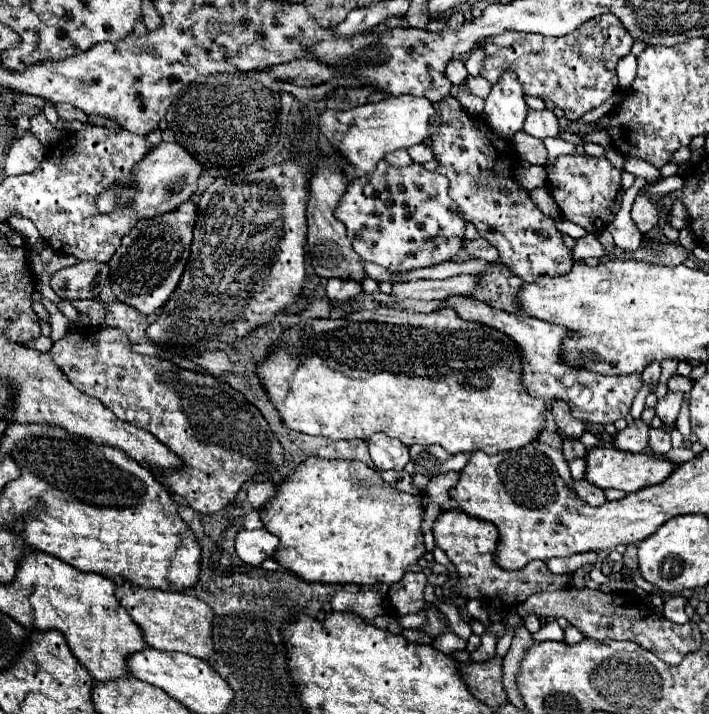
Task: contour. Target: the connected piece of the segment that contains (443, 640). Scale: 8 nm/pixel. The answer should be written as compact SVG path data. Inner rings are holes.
M446 628L446 632L442 632L436 640L434 640L434 648L444 652L444 654L452 654L456 650L464 650L466 648L466 642L462 638L458 638L452 630Z

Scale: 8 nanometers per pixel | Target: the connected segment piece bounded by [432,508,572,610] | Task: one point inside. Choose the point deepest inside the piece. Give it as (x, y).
(468, 542)

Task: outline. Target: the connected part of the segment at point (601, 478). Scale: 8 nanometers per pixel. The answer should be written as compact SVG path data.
M592 448L588 450L588 458L586 458L586 480L596 484L598 488L602 490L608 490L608 488L616 488L616 490L622 490L622 492L636 492L640 488L646 488L646 486L654 486L662 480L666 480L672 470L676 468L676 464L672 464L670 460L666 458L656 458L652 454L634 454L634 452L622 452L622 450L616 450L616 448Z

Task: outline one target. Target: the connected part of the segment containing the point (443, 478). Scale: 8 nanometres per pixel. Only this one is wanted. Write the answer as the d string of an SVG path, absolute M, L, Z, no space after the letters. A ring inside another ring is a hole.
M446 472L446 474L438 474L434 478L430 478L428 486L426 486L426 492L428 492L428 498L432 502L438 502L438 504L446 504L450 500L450 490L456 486L458 482L458 476L460 472Z

